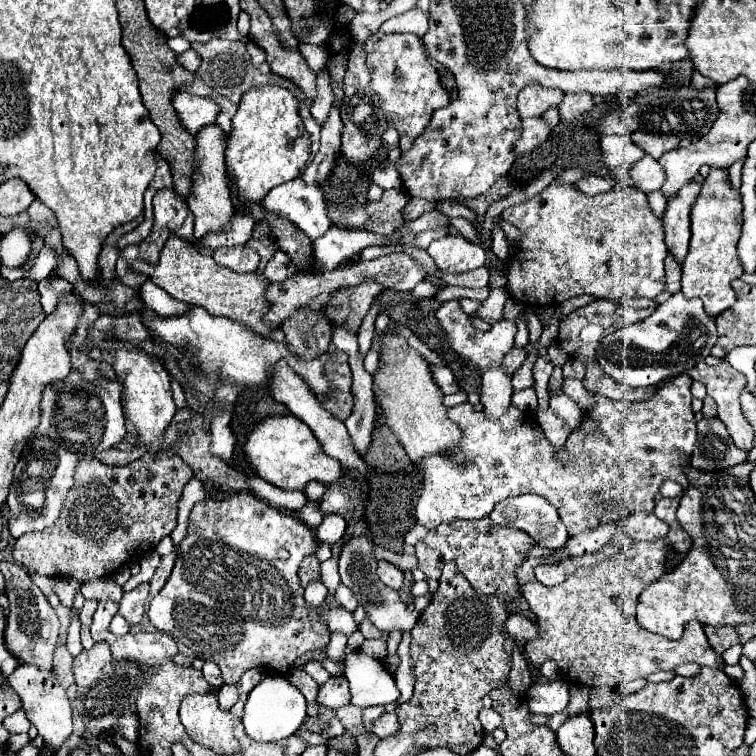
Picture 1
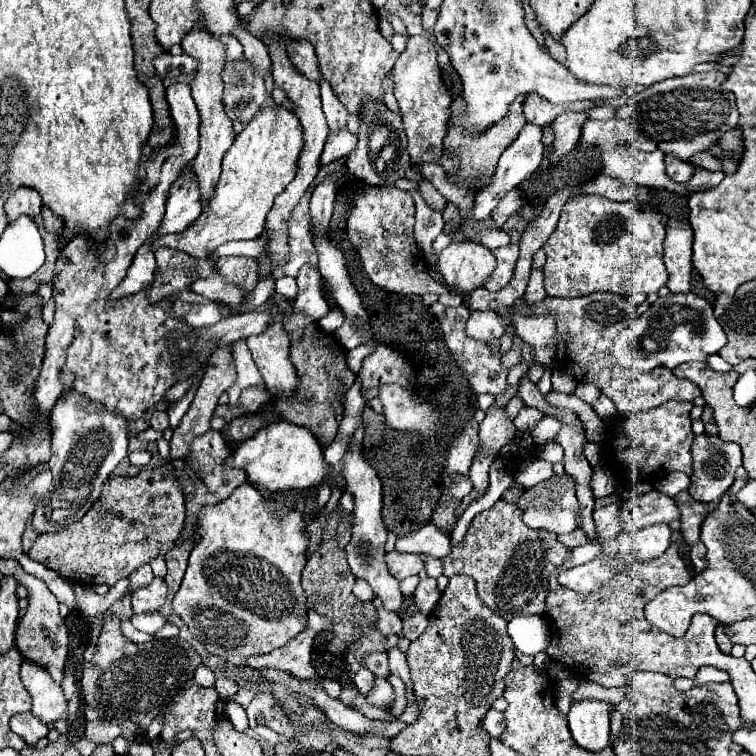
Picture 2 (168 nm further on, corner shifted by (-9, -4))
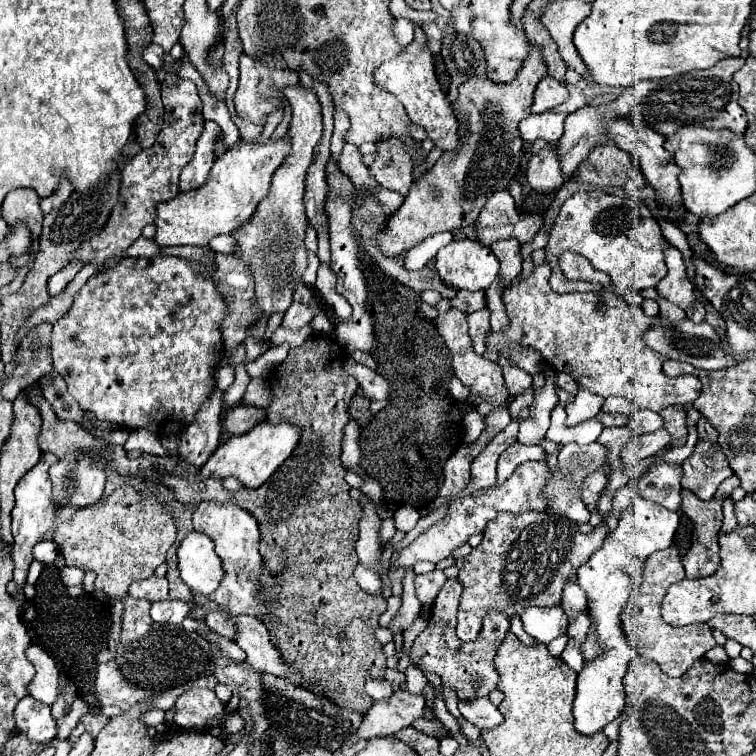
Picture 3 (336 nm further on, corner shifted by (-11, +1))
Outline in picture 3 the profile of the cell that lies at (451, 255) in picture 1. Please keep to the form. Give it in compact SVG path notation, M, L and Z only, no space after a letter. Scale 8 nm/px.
M462 239L438 251L436 271L440 279L454 289L480 291L496 279L500 263L490 247L472 239Z

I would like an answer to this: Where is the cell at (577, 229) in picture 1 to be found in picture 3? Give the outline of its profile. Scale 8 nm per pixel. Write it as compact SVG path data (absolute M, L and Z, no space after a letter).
M586 191L586 193L574 193L570 199L564 201L556 223L552 227L550 233L550 241L546 245L546 259L552 267L552 277L550 277L550 287L556 293L574 293L574 291L594 291L594 283L584 283L584 281L570 281L562 275L560 271L560 255L564 251L570 253L578 253L582 257L586 257L594 269L604 271L610 275L614 291L622 297L628 289L632 291L644 291L648 287L656 287L664 275L668 273L666 263L664 263L664 249L666 239L660 231L658 219L652 215L652 211L646 207L644 201L640 199L626 199L626 197L616 197L616 195L608 195L604 191Z

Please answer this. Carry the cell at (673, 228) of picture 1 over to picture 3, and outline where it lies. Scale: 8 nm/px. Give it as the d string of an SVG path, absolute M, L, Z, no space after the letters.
M668 245L664 249L664 257L666 257L666 265L668 265L668 275L656 285L656 291L662 297L666 297L670 303L682 307L694 323L700 323L704 319L706 309L700 303L696 303L696 299L694 299L694 287L688 281L682 253L674 245Z

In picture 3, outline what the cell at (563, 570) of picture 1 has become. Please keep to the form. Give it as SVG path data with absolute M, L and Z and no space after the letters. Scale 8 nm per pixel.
M636 495L632 509L626 509L618 521L614 533L604 539L600 551L596 551L586 565L578 569L578 585L588 595L590 617L596 621L596 633L600 643L606 647L604 655L596 661L584 663L578 673L576 697L572 705L574 729L582 735L594 735L616 719L624 707L624 673L630 661L636 657L636 649L628 645L624 631L620 629L620 611L642 579L644 561L660 549L668 549L674 541L678 527L678 513L666 511L664 507L650 503Z

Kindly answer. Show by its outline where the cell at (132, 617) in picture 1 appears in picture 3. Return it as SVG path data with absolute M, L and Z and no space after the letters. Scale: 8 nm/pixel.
M152 575L150 579L134 581L128 589L128 595L138 597L138 599L148 599L152 603L154 601L164 601L164 599L168 599L168 579Z

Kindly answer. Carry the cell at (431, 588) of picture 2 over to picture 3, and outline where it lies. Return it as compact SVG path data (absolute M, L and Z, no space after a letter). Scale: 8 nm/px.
M434 569L432 573L426 573L426 575L416 575L416 595L426 609L432 607L434 599L438 597L440 589L444 587L444 583L446 583L446 575L438 569Z

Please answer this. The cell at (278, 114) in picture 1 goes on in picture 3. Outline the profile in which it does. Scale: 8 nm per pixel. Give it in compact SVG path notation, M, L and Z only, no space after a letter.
M288 135L280 139L268 139L266 143L260 141L252 143L240 139L234 147L230 147L224 155L216 159L204 187L190 193L178 193L172 201L160 203L160 207L156 207L158 211L156 243L160 247L168 245L206 247L210 239L214 239L216 235L234 233L240 225L252 219L258 203L264 199L264 195L268 195L272 175L276 167L284 163L288 151L292 151Z

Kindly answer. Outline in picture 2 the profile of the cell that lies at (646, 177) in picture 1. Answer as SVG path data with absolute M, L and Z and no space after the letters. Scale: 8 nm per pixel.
M668 154L666 156L666 174L678 184L686 184L694 176L694 166L686 160L680 160L680 158Z

